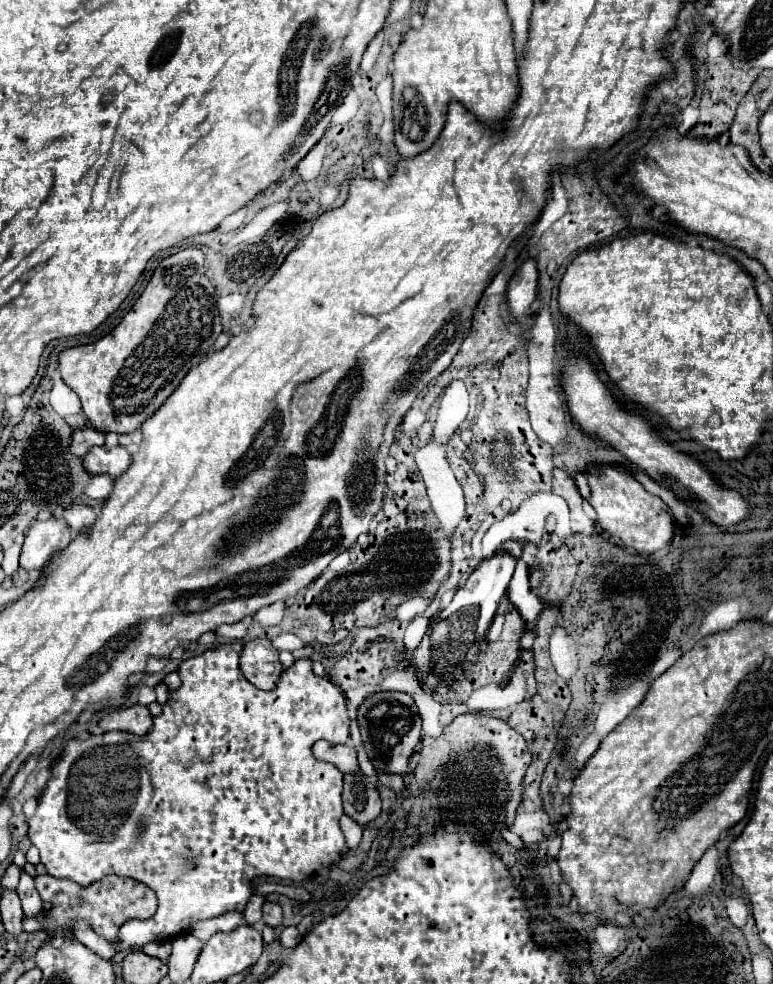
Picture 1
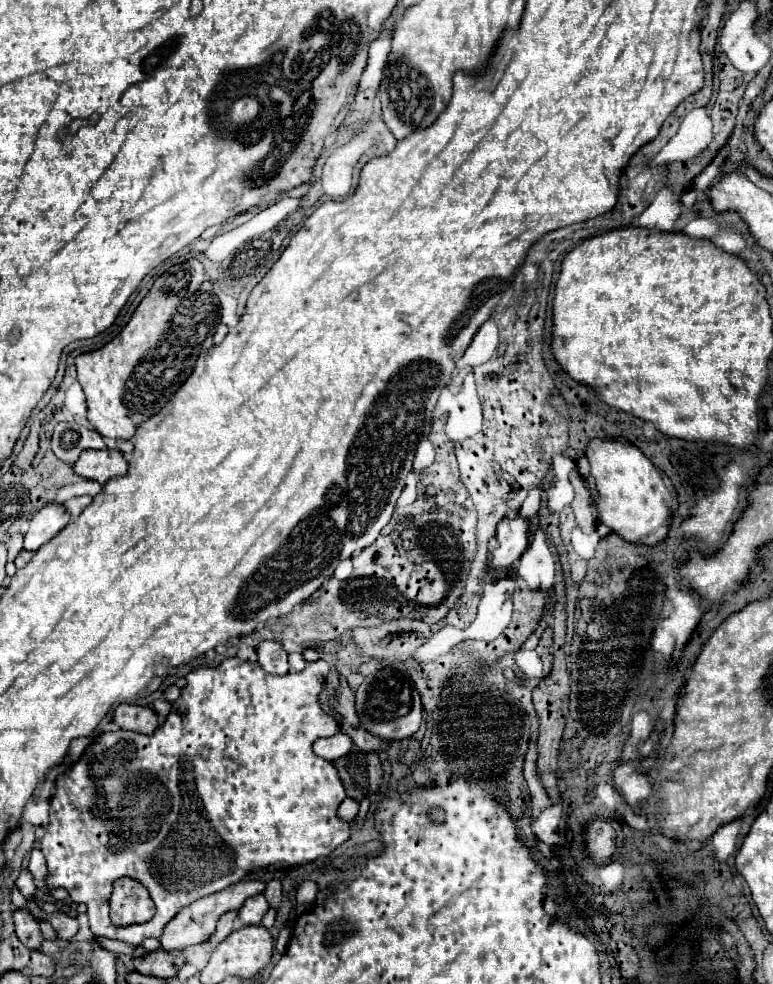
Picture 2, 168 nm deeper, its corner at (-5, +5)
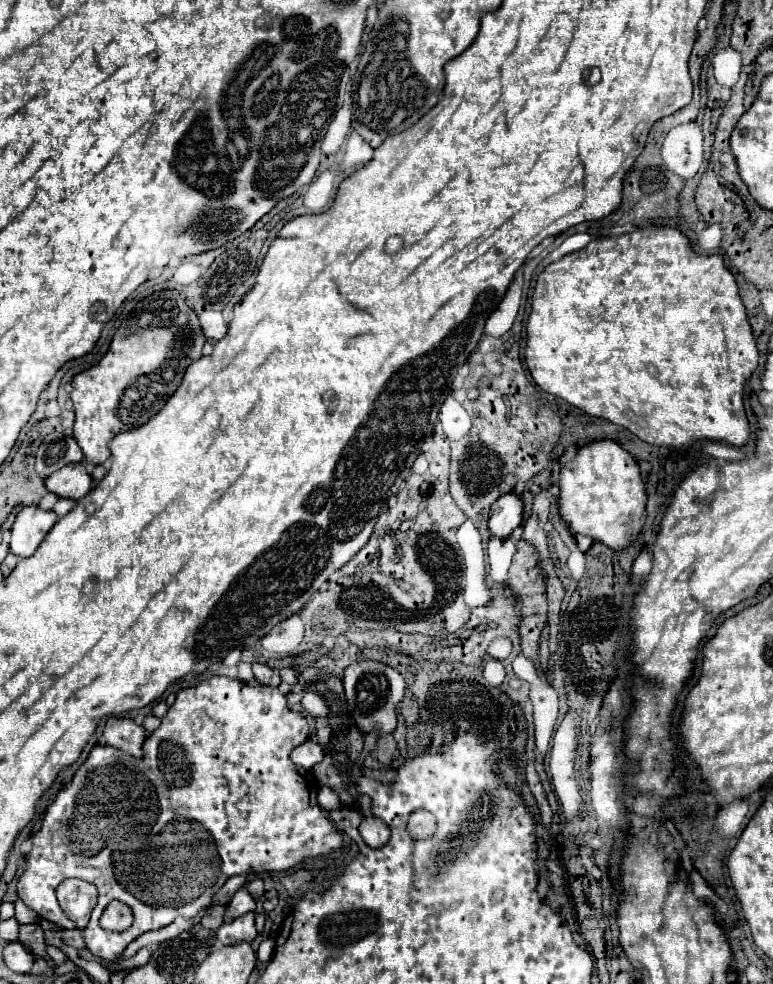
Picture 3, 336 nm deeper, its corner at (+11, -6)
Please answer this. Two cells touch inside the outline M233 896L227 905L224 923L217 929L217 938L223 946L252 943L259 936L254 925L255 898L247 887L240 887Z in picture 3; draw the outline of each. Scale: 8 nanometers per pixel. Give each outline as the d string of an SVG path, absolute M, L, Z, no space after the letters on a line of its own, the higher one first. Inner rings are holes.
M240 887L233 896L226 908L224 916L225 923L229 923L229 921L239 917L239 915L255 912L255 909L257 909L255 898L252 897L247 887Z
M255 912L239 915L229 921L223 923L217 929L217 938L222 942L223 946L234 946L239 942L252 943L259 936L254 925Z

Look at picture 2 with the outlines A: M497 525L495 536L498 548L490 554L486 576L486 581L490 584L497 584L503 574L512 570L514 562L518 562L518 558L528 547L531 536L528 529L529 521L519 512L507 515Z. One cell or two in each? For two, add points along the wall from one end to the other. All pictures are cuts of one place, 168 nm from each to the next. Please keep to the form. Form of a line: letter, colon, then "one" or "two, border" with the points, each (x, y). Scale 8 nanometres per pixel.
A: one

